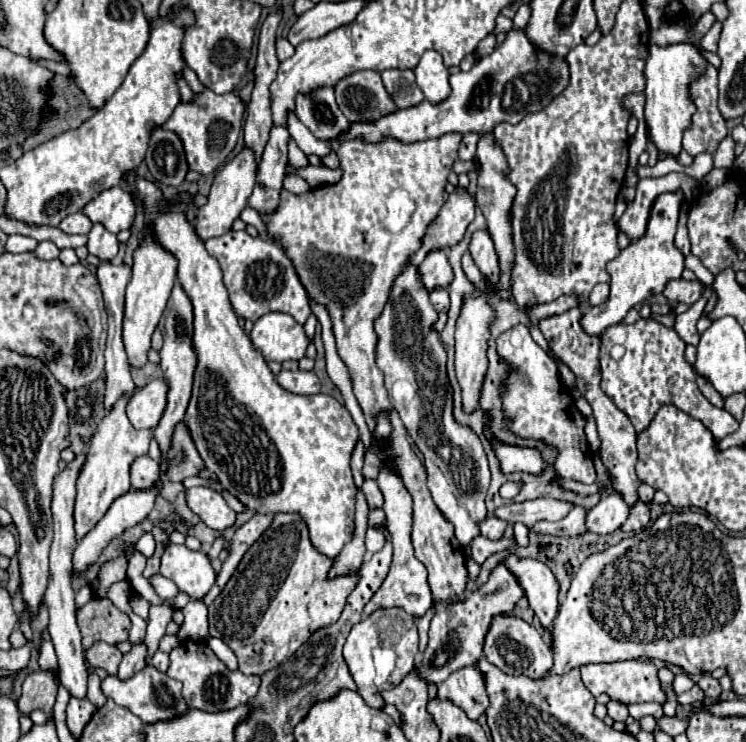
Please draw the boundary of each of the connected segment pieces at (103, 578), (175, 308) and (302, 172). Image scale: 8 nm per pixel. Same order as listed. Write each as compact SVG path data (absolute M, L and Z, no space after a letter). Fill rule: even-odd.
M119 555L115 559L109 559L105 561L99 571L97 571L97 581L99 585L97 587L91 587L93 591L93 597L107 597L107 591L113 583L125 579L125 571L127 571L127 557Z
M175 283L173 291L171 291L171 297L167 301L167 309L163 313L163 319L161 319L161 325L159 325L161 333L163 333L163 349L161 349L161 371L165 375L165 381L167 381L167 407L165 407L165 413L159 421L159 425L155 427L153 431L153 437L155 441L159 443L159 449L161 449L161 481L163 481L163 475L165 475L165 455L169 451L169 439L173 437L173 427L183 421L185 417L185 409L187 409L187 403L189 403L189 397L191 397L191 383L193 383L193 371L195 371L195 365L197 365L197 357L195 357L195 351L191 347L191 335L193 335L193 307L191 307L191 301L189 297L185 295L183 287L179 283Z
M309 165L309 167L299 167L299 169L287 167L287 175L299 175L315 189L319 185L333 185L333 183L337 183L341 179L343 171L339 167L337 169L327 169L327 167L313 167L313 165Z

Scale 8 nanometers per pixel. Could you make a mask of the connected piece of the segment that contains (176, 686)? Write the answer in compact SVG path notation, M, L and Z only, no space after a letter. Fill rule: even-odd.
M147 665L145 669L141 669L139 673L135 673L129 679L119 679L115 675L107 675L101 681L101 691L105 693L105 697L111 697L117 705L127 707L133 715L137 715L143 723L155 723L161 719L173 719L181 713L187 711L187 703L181 695L181 683L177 683L175 679L167 677L165 673L157 671L153 665Z

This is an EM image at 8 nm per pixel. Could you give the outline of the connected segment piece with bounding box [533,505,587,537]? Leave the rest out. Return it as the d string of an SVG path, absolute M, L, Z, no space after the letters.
M577 505L565 519L555 521L555 523L551 523L551 521L535 523L533 531L551 533L551 535L559 535L559 537L581 537L587 533L585 517L587 517L587 507Z

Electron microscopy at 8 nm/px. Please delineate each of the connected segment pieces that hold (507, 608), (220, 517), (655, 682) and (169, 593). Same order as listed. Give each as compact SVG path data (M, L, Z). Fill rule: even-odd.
M497 565L491 569L487 583L473 589L465 599L459 599L457 603L443 605L431 619L429 645L427 645L421 665L419 665L421 677L427 683L439 685L453 671L463 669L467 665L475 665L481 659L485 635L489 633L489 623L493 621L493 615L511 615L515 611L517 601L523 595L525 593L519 587L513 573L505 565Z
M193 487L185 491L189 509L201 517L201 521L217 531L235 523L235 511L225 503L225 499L209 487Z
M617 661L617 663L597 663L597 665L583 665L581 677L585 687L597 697L601 693L607 693L613 701L631 705L631 703L645 703L645 701L657 701L663 703L665 695L661 691L659 679L657 679L657 667L651 661Z
M159 573L153 575L149 581L151 581L155 593L157 593L159 597L163 597L163 599L171 599L171 597L175 597L175 595L179 593L177 585L175 585L171 579L165 579L165 577L159 575Z

